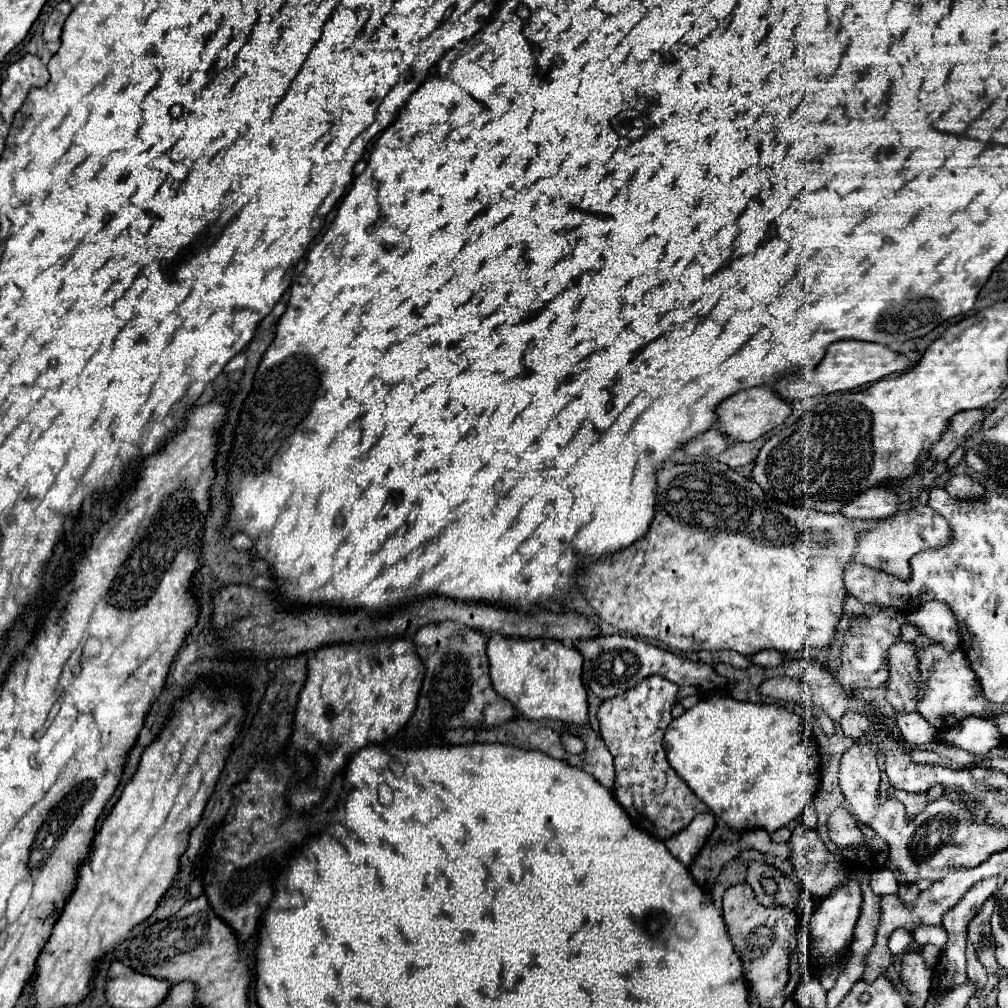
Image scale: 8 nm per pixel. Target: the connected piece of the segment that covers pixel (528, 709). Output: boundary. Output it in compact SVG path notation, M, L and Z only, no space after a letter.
M494 634L488 640L490 676L494 690L530 720L560 720L588 724L586 688L582 684L582 656L576 648L548 638L506 638Z

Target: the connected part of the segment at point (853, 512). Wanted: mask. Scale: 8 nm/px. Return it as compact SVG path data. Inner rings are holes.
M870 488L852 502L844 504L840 514L858 520L884 520L896 512L896 494L886 488Z

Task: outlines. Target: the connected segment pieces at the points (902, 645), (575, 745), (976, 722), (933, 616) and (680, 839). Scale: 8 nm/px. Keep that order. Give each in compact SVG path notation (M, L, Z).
M896 642L888 650L888 682L886 682L886 700L894 710L914 712L916 694L920 688L918 658L914 656L914 646L906 642Z
M568 732L562 734L562 746L564 750L568 750L570 754L582 754L584 752L584 742L578 736L572 736Z
M968 716L966 720L960 720L958 724L954 724L954 728L946 728L938 732L936 740L962 748L972 754L986 754L992 748L1000 746L1002 734L998 732L992 720L986 720L980 716Z
M936 600L922 604L916 612L906 616L906 624L918 628L920 634L940 644L946 652L958 648L958 624L954 624L954 614L946 604L938 604Z
M702 814L696 816L682 832L678 832L678 836L672 836L664 844L674 858L678 858L684 866L690 866L712 830L714 830L714 816Z

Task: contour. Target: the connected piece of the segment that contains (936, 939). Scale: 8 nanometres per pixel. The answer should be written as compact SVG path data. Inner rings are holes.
M918 926L918 928L912 930L912 936L914 936L914 942L918 946L934 944L940 950L944 950L946 940L948 940L948 934L946 934L946 930L942 926Z

